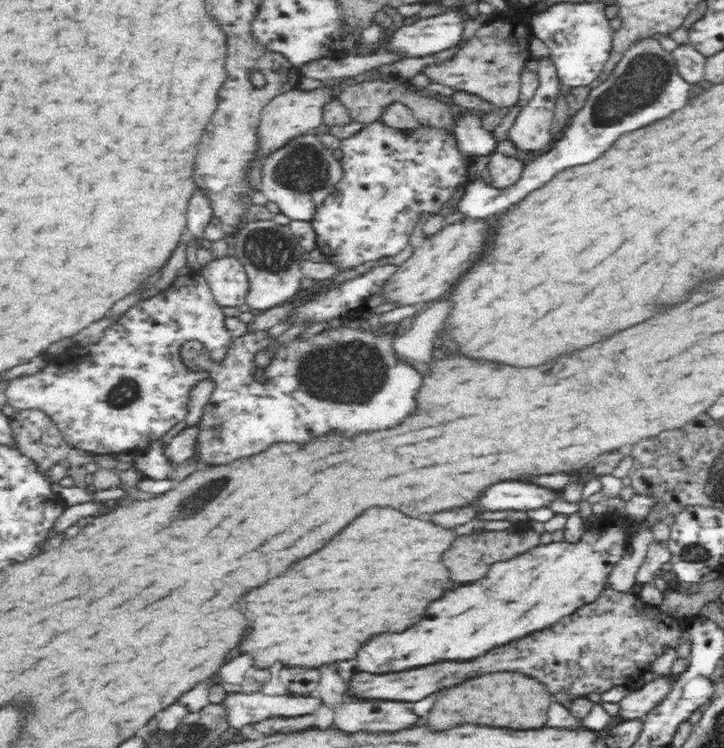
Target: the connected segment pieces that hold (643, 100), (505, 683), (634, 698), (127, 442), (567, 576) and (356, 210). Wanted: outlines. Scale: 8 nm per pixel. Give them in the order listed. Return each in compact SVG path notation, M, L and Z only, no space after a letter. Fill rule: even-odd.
M653 37L640 38L630 43L628 50L606 76L606 80L590 91L582 109L571 116L571 124L562 131L560 138L540 157L525 166L522 178L516 184L499 189L487 185L482 179L472 182L455 206L455 212L466 218L481 219L496 212L506 211L510 205L526 198L530 192L540 188L565 168L590 164L604 156L606 150L610 150L612 146L608 142L618 140L630 130L666 118L684 104L688 104L690 85L680 73L678 61L667 44L658 42ZM598 128L612 128L616 132L596 132Z
M494 672L482 674L474 680L464 680L450 688L446 696L440 698L438 708L428 714L428 724L432 730L440 732L452 724L480 724L496 728L542 728L546 726L546 712L552 706L552 694L548 688L534 678L516 672Z
M661 675L654 682L642 688L629 692L618 701L617 717L621 722L628 722L638 717L643 717L650 712L670 692L672 684L663 680Z
M187 274L177 276L168 289L158 291L157 294L145 300L140 299L121 316L122 318L120 318L120 320L116 320L114 324L110 324L110 326L106 328L106 332L104 332L96 342L82 345L79 348L74 347L73 349L67 349L66 352L69 355L72 354L70 357L72 359L72 368L68 366L68 369L61 369L57 377L49 377L48 368L43 367L36 374L16 376L16 378L12 378L12 380L6 382L4 394L6 395L7 403L16 409L36 407L46 411L46 413L52 417L52 420L56 422L56 425L58 425L58 428L62 431L62 435L64 435L64 439L66 439L70 445L92 455L121 455L124 454L126 450L146 450L148 446L158 441L164 434L168 434L178 422L184 422L184 420L190 416L192 390L194 390L200 382L209 380L211 376L206 372L192 372L186 367L180 354L182 344L186 344L188 340L198 340L200 344L204 345L204 351L208 352L208 356L221 359L228 352L228 347L233 342L232 333L230 333L228 327L226 327L226 314L224 314L222 307L218 306L218 303L215 301L208 281L206 281L203 275L192 276L191 274Z
M626 518L610 520L610 526L604 530L586 528L586 536L578 544L552 542L520 554L508 564L496 564L484 580L436 600L430 614L414 628L372 636L358 652L357 669L380 675L440 662L472 662L494 648L548 628L577 608L595 601L605 590L609 574L622 558L630 537L626 526Z
M381 120L374 123L368 123L366 128L352 136L352 138L341 139L340 149L343 151L342 164L344 165L344 171L346 171L346 178L344 182L338 184L334 195L330 196L316 212L312 225L316 229L316 235L318 235L318 248L325 256L327 262L335 264L340 270L344 271L347 268L354 268L354 266L360 266L364 262L370 262L370 260L379 260L380 258L387 256L396 256L398 252L404 250L407 247L410 236L418 224L420 214L424 212L439 212L442 205L451 197L456 186L465 179L465 166L466 162L461 160L460 153L455 145L455 138L452 134L446 134L441 130L435 128L421 127L418 130L402 131L396 130L386 126Z

